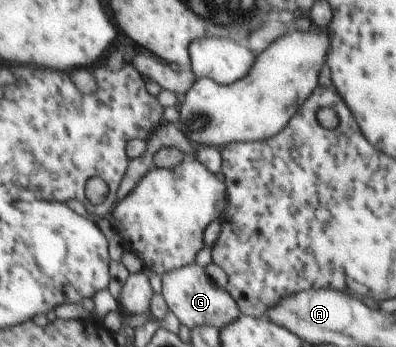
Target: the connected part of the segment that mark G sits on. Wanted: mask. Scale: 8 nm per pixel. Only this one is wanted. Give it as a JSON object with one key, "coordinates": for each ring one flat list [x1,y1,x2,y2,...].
{"coordinates":[[188,265,163,273,161,275,161,295,167,308,188,329,200,324,211,325,219,330,241,315,240,307,234,301,233,296,228,291,224,291,224,288,218,289,210,281,210,277,206,277,204,269,200,267]]}

